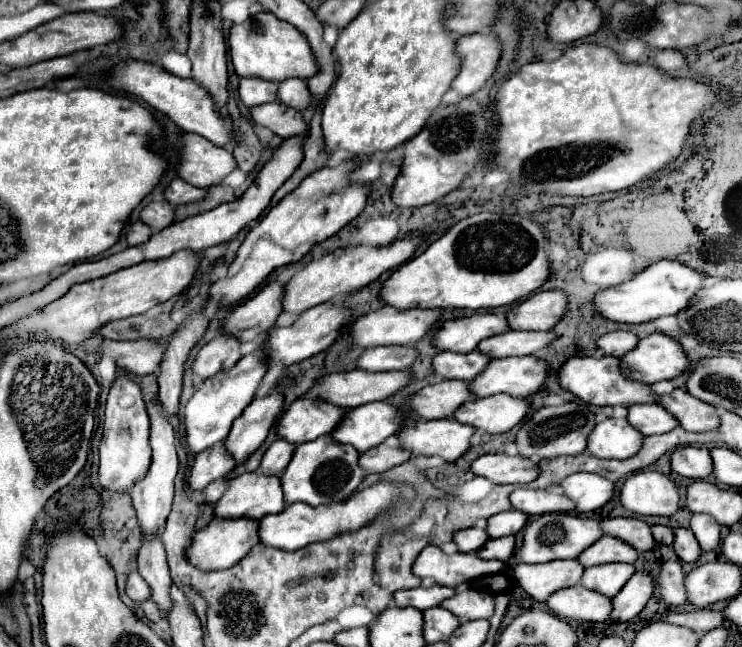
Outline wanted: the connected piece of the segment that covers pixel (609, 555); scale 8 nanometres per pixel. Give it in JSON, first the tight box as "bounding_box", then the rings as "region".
{"bounding_box":[578,535,638,567],"region":[[[604,535],[602,539],[598,539],[592,547],[588,547],[578,557],[578,561],[584,567],[592,567],[592,565],[600,565],[600,563],[616,563],[616,561],[634,563],[636,559],[638,559],[638,551],[634,547],[630,547],[628,543],[624,543],[616,537],[610,537],[610,535]]]}

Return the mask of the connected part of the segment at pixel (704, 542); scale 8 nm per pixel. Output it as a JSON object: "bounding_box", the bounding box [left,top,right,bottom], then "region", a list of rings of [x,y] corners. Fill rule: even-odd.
{"bounding_box":[690,513,720,551],"region":[[[704,513],[692,515],[690,529],[694,531],[702,551],[718,549],[718,543],[720,543],[720,525],[716,523],[716,519],[712,515],[704,515]]]}

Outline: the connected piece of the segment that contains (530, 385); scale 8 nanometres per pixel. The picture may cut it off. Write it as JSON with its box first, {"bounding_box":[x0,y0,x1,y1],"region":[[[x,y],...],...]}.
{"bounding_box":[472,355,550,397],"region":[[[536,355],[492,359],[490,367],[472,381],[476,397],[508,393],[514,397],[530,397],[548,381],[550,363]]]}

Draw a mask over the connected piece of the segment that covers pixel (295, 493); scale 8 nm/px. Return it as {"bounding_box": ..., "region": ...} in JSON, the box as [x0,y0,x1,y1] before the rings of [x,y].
{"bounding_box":[280,435,366,507],"region":[[[322,435],[320,439],[298,445],[290,465],[284,469],[280,477],[286,503],[292,505],[296,501],[302,501],[318,507],[322,503],[344,501],[358,489],[358,485],[366,477],[366,471],[358,465],[358,457],[360,457],[360,451],[356,451],[350,445],[342,447],[342,443],[332,439],[332,435]]]}

